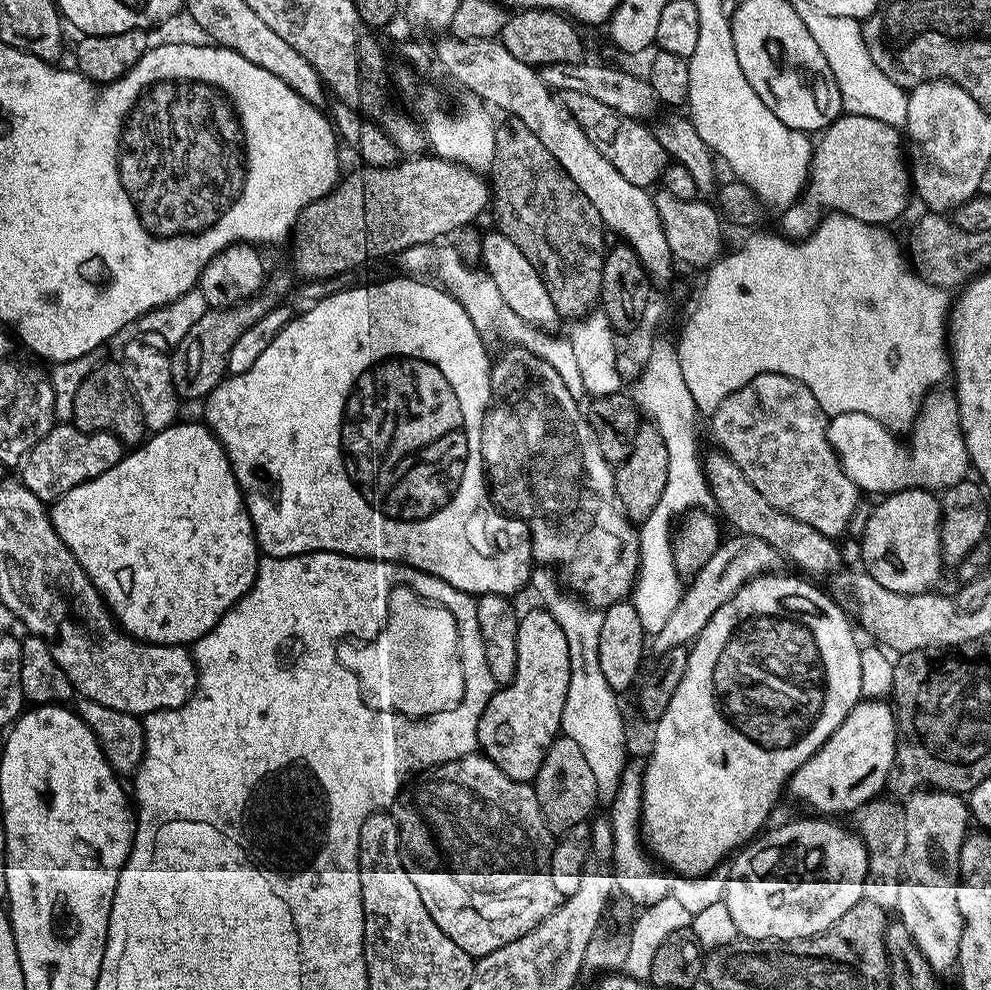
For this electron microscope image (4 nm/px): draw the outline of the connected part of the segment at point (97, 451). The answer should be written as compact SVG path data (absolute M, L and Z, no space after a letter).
M60 422L48 431L46 438L42 438L42 442L38 442L34 446L34 450L30 450L28 456L25 456L24 463L19 465L18 468L18 472L20 472L18 473L18 479L39 500L51 502L57 500L62 494L74 490L74 486L98 478L98 474L106 474L106 470L110 470L110 466L117 464L125 454L125 445L121 444L120 439L114 434L109 432L84 432L71 423Z

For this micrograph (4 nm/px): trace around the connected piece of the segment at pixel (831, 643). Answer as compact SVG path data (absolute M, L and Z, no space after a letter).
M765 574L753 578L749 584L742 586L742 590L738 590L738 594L734 594L734 598L730 598L730 602L718 609L710 622L706 622L703 632L698 633L688 648L686 674L682 674L682 682L678 682L678 690L674 690L674 698L670 698L670 706L666 706L666 714L662 714L662 718L654 724L656 737L652 740L652 757L644 764L640 807L642 839L647 851L657 861L660 859L665 869L677 876L696 877L715 873L718 869L716 867L724 859L727 861L733 853L761 835L765 831L764 823L768 815L775 810L780 800L780 791L783 793L787 789L798 766L802 766L802 762L809 760L823 746L826 738L830 738L830 734L842 726L842 718L846 718L846 714L850 714L853 706L862 699L860 691L866 679L866 667L860 661L860 644L852 633L852 624L847 614L822 589L815 588L811 579L799 575L776 575Z

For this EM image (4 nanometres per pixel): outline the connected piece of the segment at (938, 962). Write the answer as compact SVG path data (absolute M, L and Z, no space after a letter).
M917 790L907 797L902 805L906 816L906 850L895 911L900 915L899 923L906 926L922 958L926 958L933 972L943 974L957 967L956 959L962 942L960 932L964 928L964 919L962 914L958 914L956 888L960 884L962 842L970 831L970 813L963 795L939 790Z

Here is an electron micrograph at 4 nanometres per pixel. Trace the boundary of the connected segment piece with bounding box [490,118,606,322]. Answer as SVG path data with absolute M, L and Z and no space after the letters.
M512 118L507 121L509 124L501 123L496 129L496 153L490 173L490 187L492 190L491 207L496 208L495 227L538 270L542 282L546 284L546 291L554 302L554 310L558 310L561 318L568 322L575 322L584 319L589 312L599 305L600 291L602 290L602 266L604 265L604 254L606 243L604 235L606 229L604 220L598 214L594 202L582 194L578 182L558 166L558 158L534 138L534 133L518 119Z

